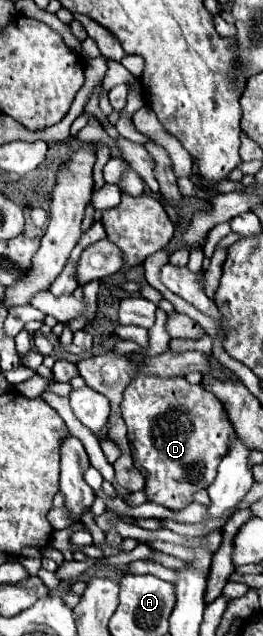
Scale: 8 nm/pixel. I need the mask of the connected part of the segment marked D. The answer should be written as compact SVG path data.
M139 375L123 393L121 401L123 421L127 425L127 439L135 467L145 477L147 501L163 505L171 511L179 511L193 503L193 495L207 489L217 475L217 468L227 454L231 425L223 415L219 399L205 391L201 385L191 385L183 377L147 377Z

